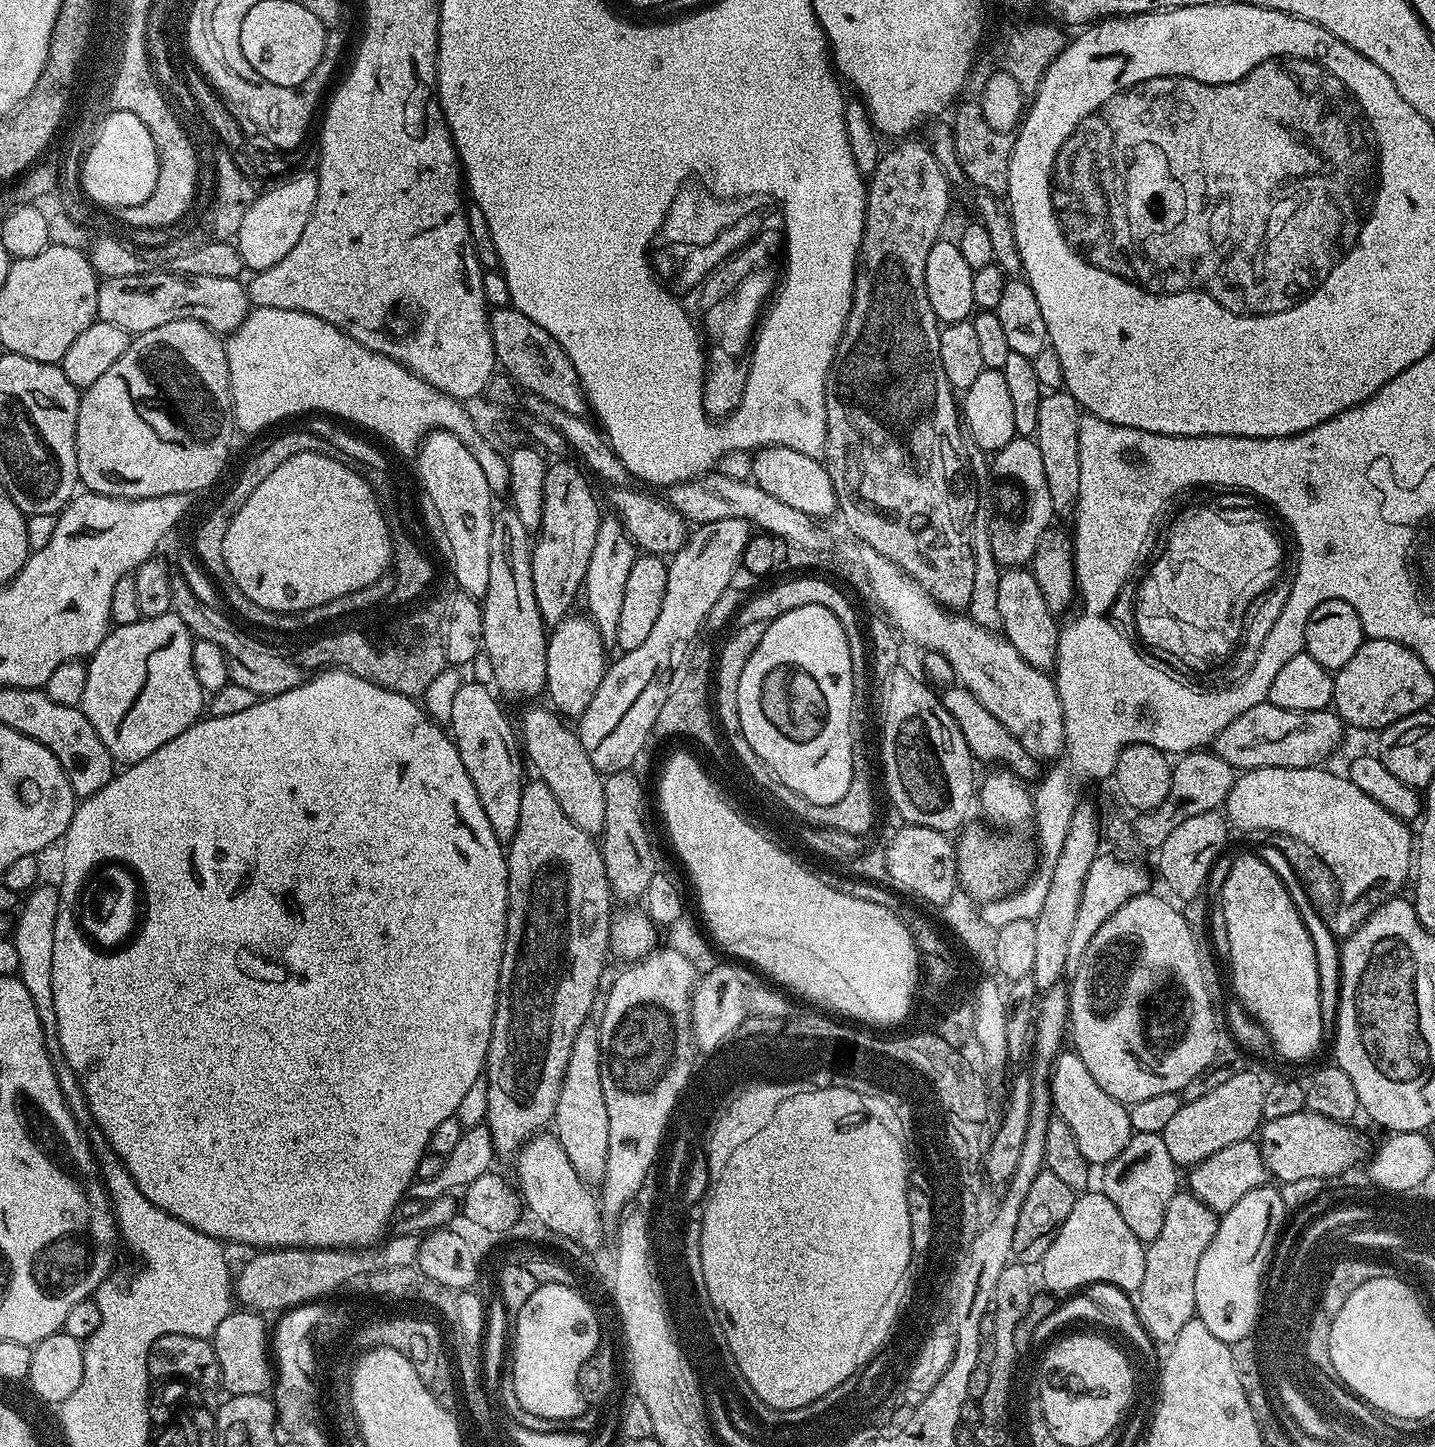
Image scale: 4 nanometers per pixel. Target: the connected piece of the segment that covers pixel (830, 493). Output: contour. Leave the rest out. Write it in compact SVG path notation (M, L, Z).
M773 443L759 449L752 458L751 479L759 488L766 490L766 494L774 494L774 498L779 498L789 506L794 506L794 510L802 510L802 514L810 514L814 518L828 516L831 512L833 515L837 511L834 484L830 482L828 469L817 457Z

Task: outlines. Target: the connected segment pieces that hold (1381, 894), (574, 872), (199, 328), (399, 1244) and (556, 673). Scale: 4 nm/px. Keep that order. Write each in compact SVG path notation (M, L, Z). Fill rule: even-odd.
M1313 766L1311 768L1249 768L1241 771L1237 775L1236 781L1232 784L1232 789L1226 801L1226 819L1233 829L1241 828L1244 832L1281 832L1284 836L1289 836L1292 840L1297 840L1300 844L1305 844L1310 851L1314 852L1322 863L1332 871L1332 876L1336 879L1336 884L1340 887L1340 907L1336 910L1336 917L1331 917L1330 923L1332 931L1337 937L1347 938L1360 927L1360 924L1381 904L1387 903L1397 895L1396 892L1404 883L1409 883L1410 873L1414 868L1414 832L1412 832L1407 823L1399 820L1394 814L1390 814L1390 810L1386 810L1386 806L1378 806L1378 802L1374 802L1374 798L1370 798L1370 794L1362 794L1362 790L1358 790L1358 786L1354 786L1354 782L1348 779L1347 775L1340 774L1335 776L1332 772L1327 772L1327 767Z
M532 778L525 783L522 790L522 806L518 814L518 830L512 840L507 841L508 857L508 921L506 922L506 942L502 954L502 966L498 978L498 994L496 1009L492 1023L492 1037L488 1047L486 1079L488 1081L488 1119L486 1125L493 1136L493 1146L497 1153L519 1153L523 1144L528 1143L538 1132L543 1132L553 1123L558 1094L562 1090L562 1082L566 1074L566 1062L570 1062L570 1050L574 1050L574 1038L578 1038L578 1030L589 1023L592 1003L596 1000L596 991L600 988L600 979L604 976L604 959L610 956L610 939L612 935L612 918L614 914L614 897L612 887L606 878L606 866L600 853L599 843L589 832L574 826L570 818L566 818L562 806L558 806L558 798L554 798L550 786L546 786L539 778Z
M175 320L166 322L166 326L154 326L154 330L139 333L129 343L126 354L98 378L89 388L83 389L76 423L76 461L78 462L79 483L87 491L97 492L103 496L117 496L123 500L141 500L142 498L158 498L178 494L188 496L192 492L200 492L208 488L224 472L228 464L228 451L232 448L232 387L230 386L230 370L224 349L225 341L212 328L207 328L201 320Z
M406 1234L362 1249L267 1249L255 1253L234 1280L234 1294L243 1307L273 1314L307 1302L319 1301L344 1282L365 1278L372 1272L411 1266L417 1261L419 1237Z
M570 614L561 624L551 629L546 650L546 696L549 696L551 707L561 717L578 718L590 706L598 682L602 682L604 670L608 667L609 657L604 657L606 645L600 631L587 615Z

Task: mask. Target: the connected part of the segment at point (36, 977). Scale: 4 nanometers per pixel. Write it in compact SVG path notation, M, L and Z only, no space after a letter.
M39 883L27 893L19 909L18 922L13 925L12 939L17 947L19 970L18 978L26 986L42 1022L44 1037L49 1046L56 1044L57 1011L53 1006L53 952L54 952L54 919L62 908L62 894L55 886Z

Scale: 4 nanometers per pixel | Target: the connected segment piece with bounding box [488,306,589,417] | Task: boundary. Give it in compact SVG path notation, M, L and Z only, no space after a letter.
M492 308L488 313L490 338L494 346L496 363L521 389L531 396L546 398L546 402L575 416L587 415L588 401L584 396L577 370L566 354L563 344L555 336L546 334L538 322L530 322L517 308Z

